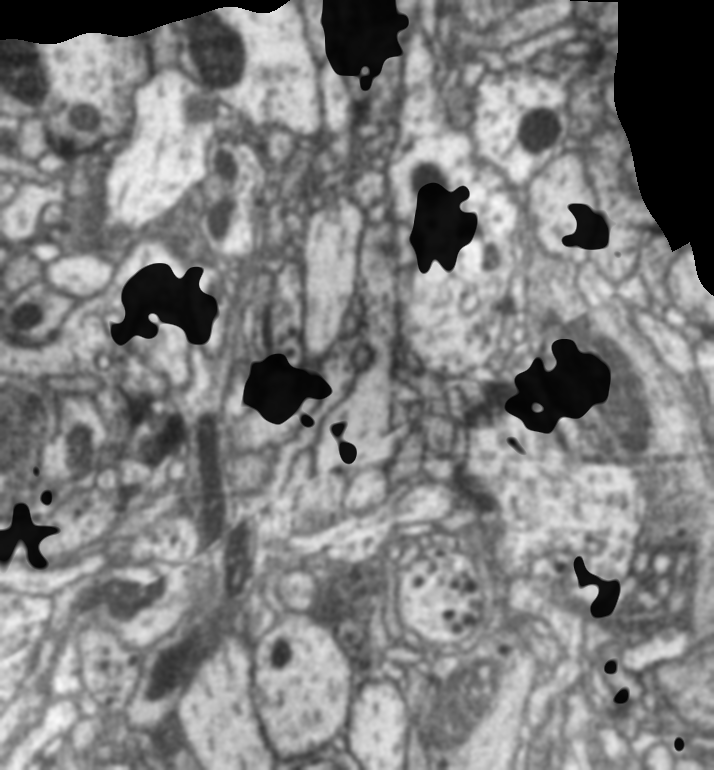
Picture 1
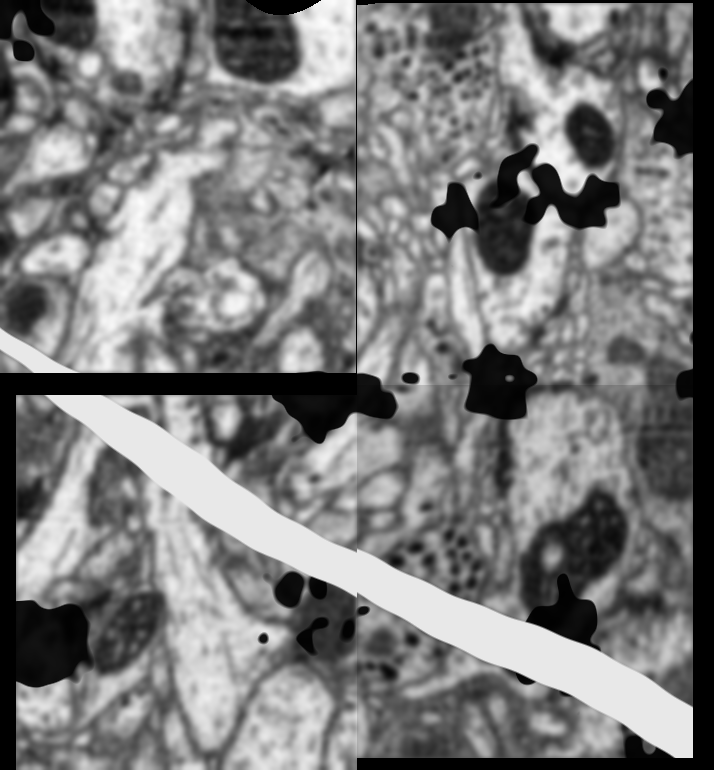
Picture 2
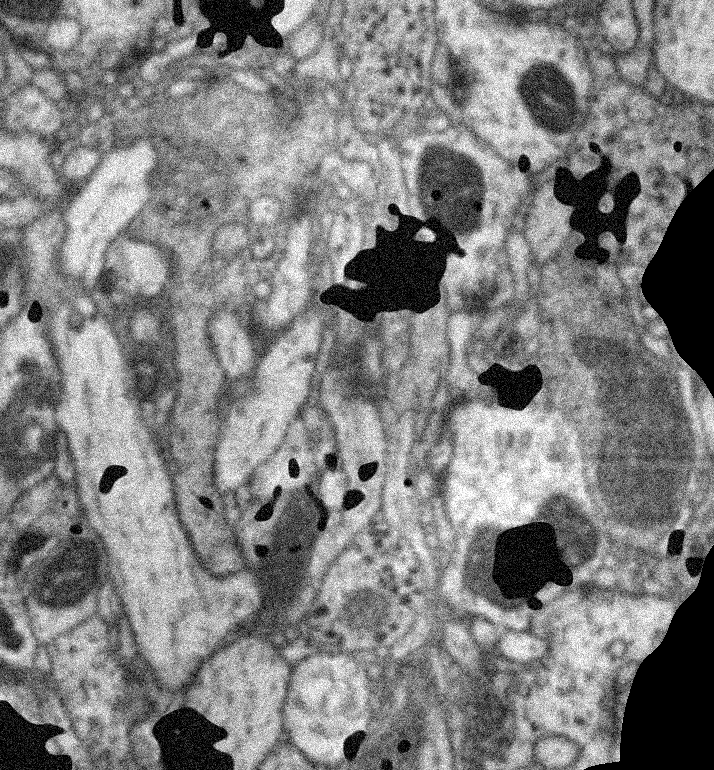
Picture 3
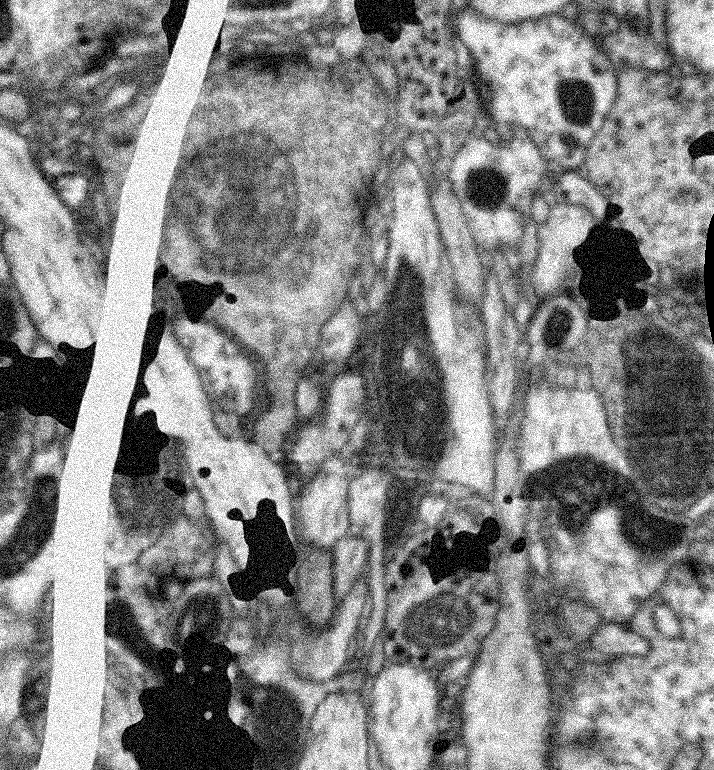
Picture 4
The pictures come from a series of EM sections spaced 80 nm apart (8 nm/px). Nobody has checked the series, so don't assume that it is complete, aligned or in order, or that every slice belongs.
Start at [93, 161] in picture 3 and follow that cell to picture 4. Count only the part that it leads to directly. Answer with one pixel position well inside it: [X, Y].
[73, 188]

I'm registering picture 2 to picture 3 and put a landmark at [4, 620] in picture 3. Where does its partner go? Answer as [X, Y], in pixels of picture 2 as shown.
[52, 697]

